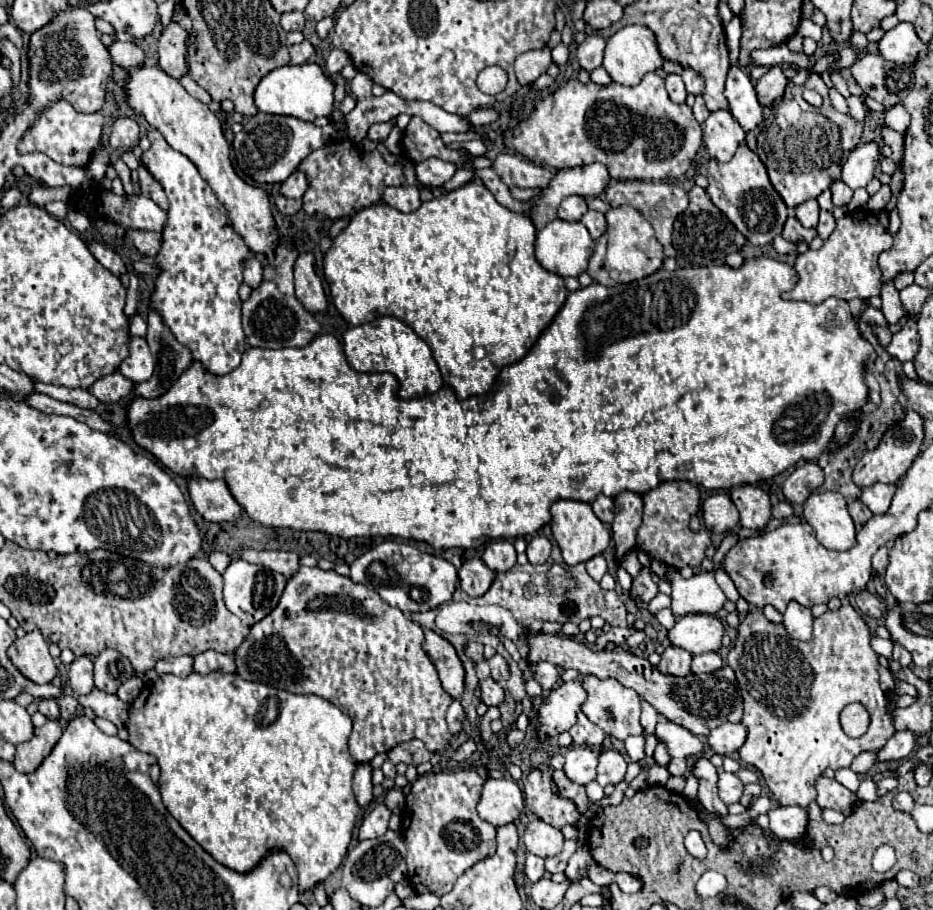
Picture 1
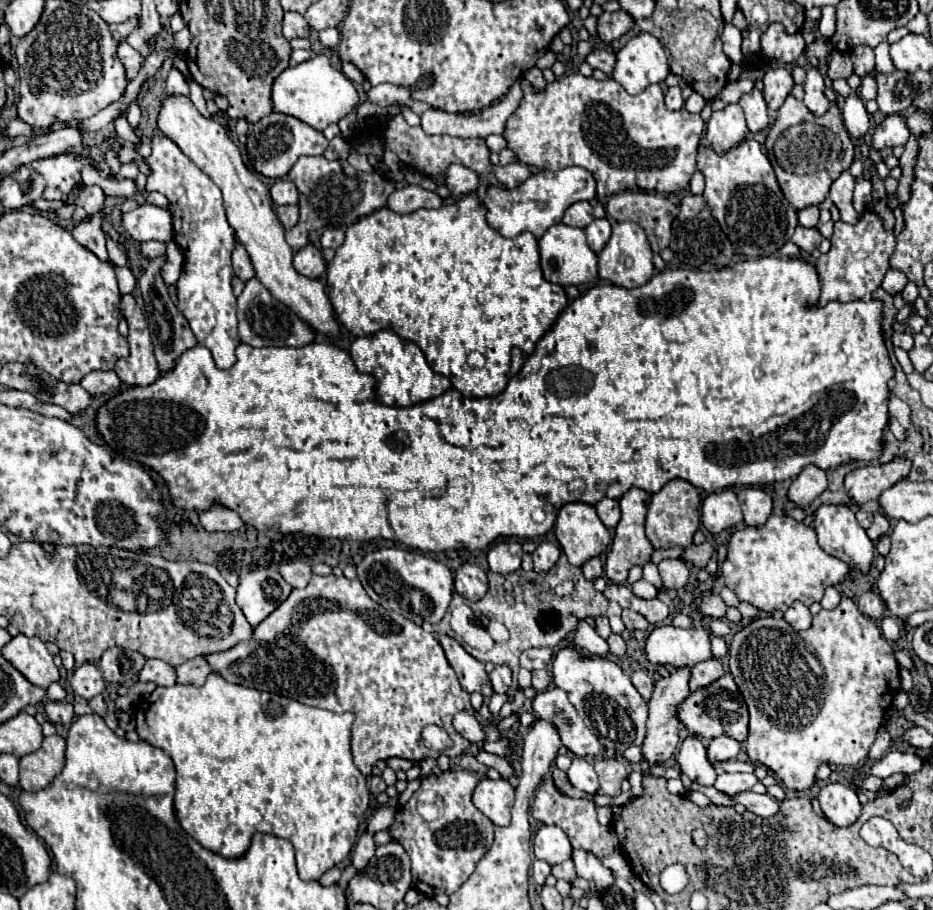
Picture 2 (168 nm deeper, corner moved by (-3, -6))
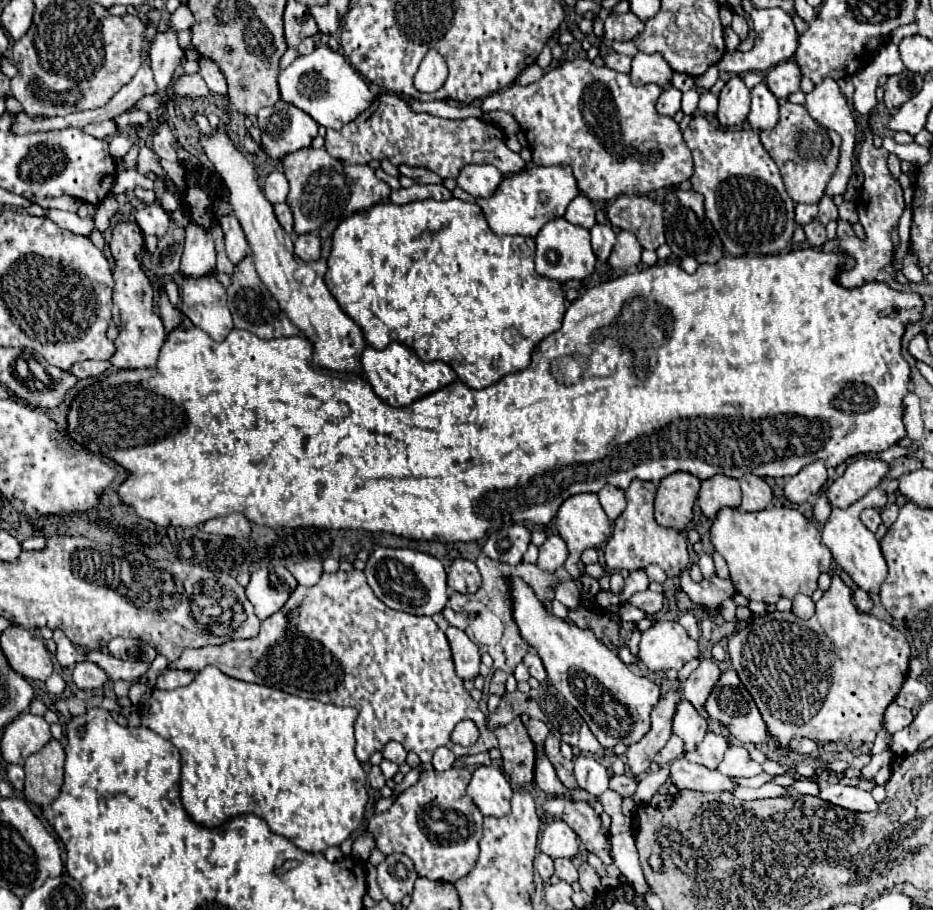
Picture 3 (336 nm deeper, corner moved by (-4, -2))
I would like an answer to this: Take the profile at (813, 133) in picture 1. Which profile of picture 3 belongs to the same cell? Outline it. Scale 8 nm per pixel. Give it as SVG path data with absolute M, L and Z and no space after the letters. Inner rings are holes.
M784 101L780 105L780 121L774 129L760 133L762 145L768 155L778 165L786 191L796 203L818 203L824 195L826 183L836 171L838 151L840 151L840 135L820 127L814 119L810 119L804 105L794 105Z

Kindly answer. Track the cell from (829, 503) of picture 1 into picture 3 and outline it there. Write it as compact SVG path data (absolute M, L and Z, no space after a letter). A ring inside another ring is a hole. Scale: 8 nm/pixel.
M870 491L860 501L856 501L854 505L850 505L848 509L834 507L832 515L830 515L830 521L824 525L824 531L822 531L822 543L832 551L834 561L866 593L880 593L880 585L886 579L888 567L886 567L886 559L884 559L882 551L880 551L880 545L878 545L874 533L868 531L864 527L864 523L860 521L860 511L866 509L866 507L880 507L880 505L882 505L880 493L878 491Z

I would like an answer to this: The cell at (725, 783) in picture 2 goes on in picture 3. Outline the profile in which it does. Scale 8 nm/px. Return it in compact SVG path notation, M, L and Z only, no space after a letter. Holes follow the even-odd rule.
M732 743L728 745L728 751L722 757L718 771L722 775L732 775L732 777L754 777L762 773L762 765L750 759L746 747Z

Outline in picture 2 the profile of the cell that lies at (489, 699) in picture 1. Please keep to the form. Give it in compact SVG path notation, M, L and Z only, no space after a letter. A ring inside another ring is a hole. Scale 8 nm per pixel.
M437 635L437 641L441 643L449 665L453 667L453 671L459 677L461 687L467 693L481 693L483 697L491 697L493 695L493 687L489 681L489 675L485 673L483 663L479 663L477 659L473 659L455 639L451 639L449 635Z

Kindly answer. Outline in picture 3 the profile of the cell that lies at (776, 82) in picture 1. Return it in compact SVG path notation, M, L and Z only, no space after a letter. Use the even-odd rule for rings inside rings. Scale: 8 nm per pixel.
M794 59L778 63L766 73L766 85L780 101L784 101L790 93L800 89L800 79L802 79L802 73Z

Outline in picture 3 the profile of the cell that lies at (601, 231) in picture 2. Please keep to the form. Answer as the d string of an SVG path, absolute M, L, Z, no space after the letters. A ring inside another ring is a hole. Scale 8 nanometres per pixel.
M606 223L606 225L594 225L590 229L590 233L592 233L592 251L594 251L596 259L606 261L610 257L614 241L616 241L614 229Z

